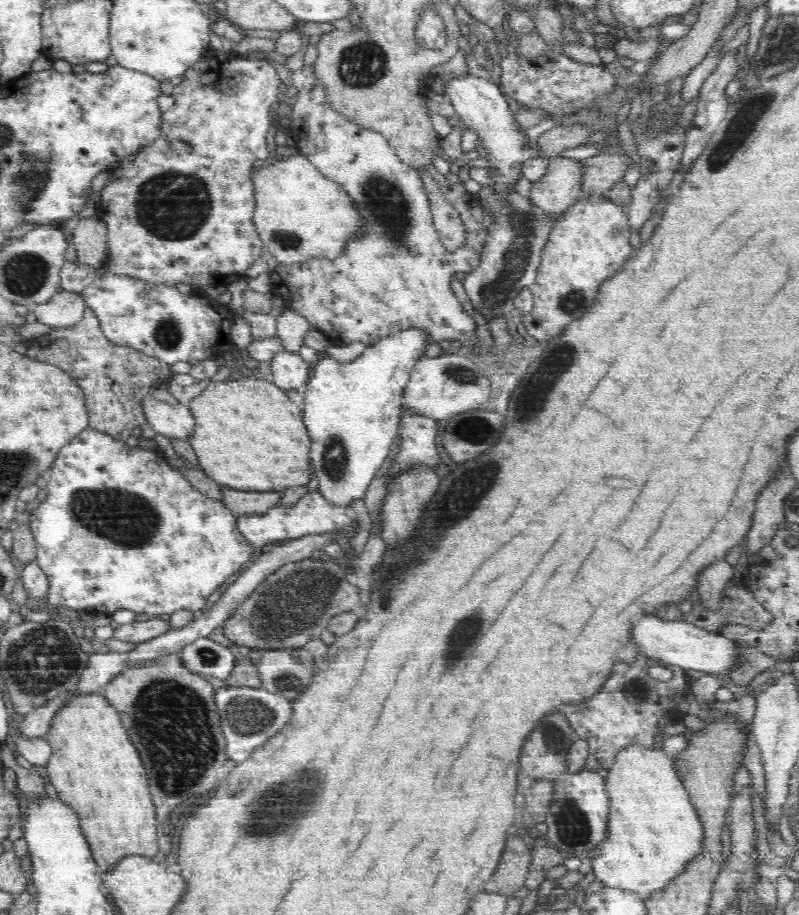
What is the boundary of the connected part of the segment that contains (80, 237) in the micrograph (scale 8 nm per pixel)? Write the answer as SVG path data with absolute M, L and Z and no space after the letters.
M96 216L75 220L73 226L76 262L95 268L105 265L109 255L106 223Z

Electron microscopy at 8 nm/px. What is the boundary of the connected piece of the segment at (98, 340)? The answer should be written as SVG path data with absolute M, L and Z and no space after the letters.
M85 306L84 318L70 328L50 329L48 334L38 338L27 339L24 344L27 347L26 357L37 362L56 366L66 372L83 391L85 406L89 415L89 428L108 433L118 441L126 442L126 445L138 446L140 442L134 439L134 428L146 427L147 419L143 414L142 400L156 386L168 385L171 382L170 365L159 358L148 357L133 348L110 342L102 332L96 315Z

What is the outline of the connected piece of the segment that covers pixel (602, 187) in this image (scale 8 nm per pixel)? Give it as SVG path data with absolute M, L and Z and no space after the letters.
M605 154L585 159L583 162L584 167L584 180L582 180L582 192L584 195L594 194L594 192L608 192L608 190L612 190L612 187L616 182L620 182L623 180L624 174L626 174L626 170L631 165L634 165L635 162L629 158L628 155L618 156L618 154Z

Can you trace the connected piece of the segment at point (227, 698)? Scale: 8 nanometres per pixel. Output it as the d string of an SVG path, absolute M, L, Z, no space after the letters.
M224 683L224 686L217 686L215 704L222 724L222 734L227 744L226 756L236 762L244 762L254 748L262 746L272 736L276 736L292 716L292 704L287 698L268 692L263 686L260 688L233 687L226 686Z

